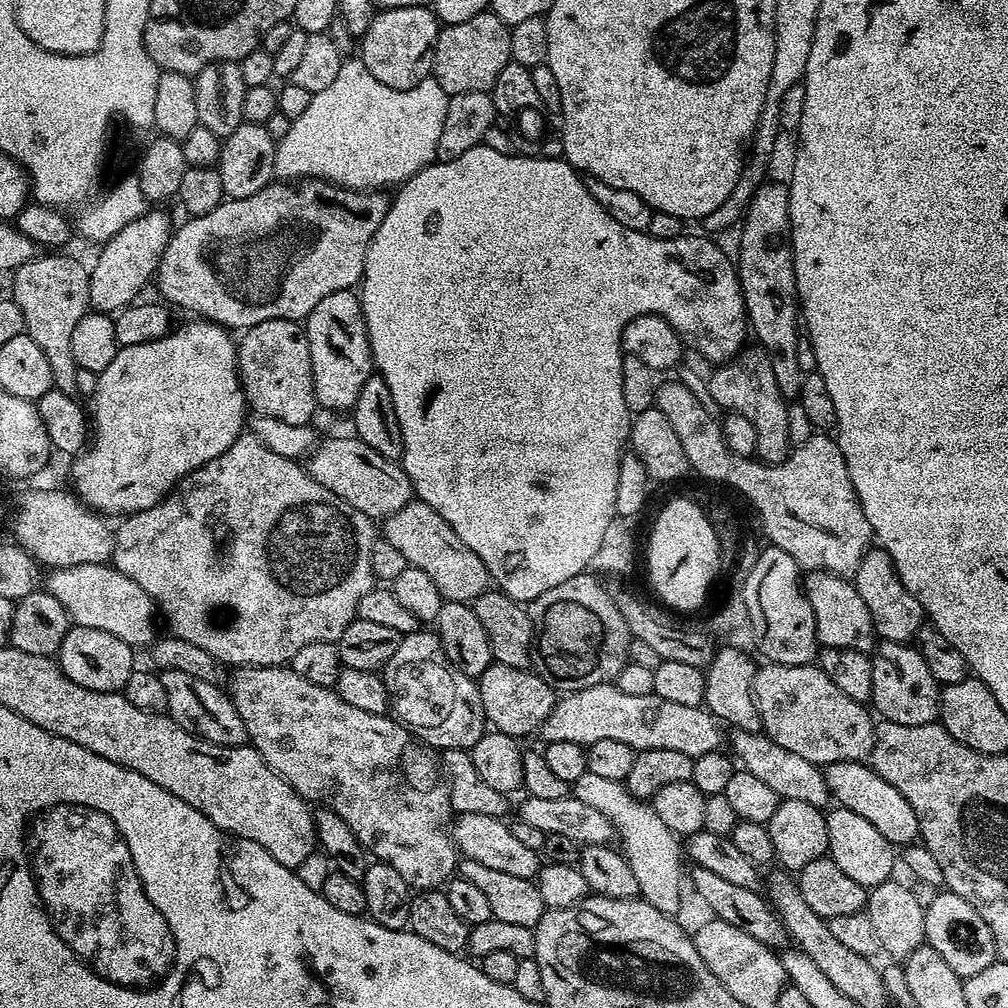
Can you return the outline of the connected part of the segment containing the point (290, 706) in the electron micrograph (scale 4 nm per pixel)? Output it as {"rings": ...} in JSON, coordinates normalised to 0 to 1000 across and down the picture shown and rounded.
{"rings":[[[289,662],[236,663],[229,668],[229,671],[225,676],[224,683],[230,691],[236,708],[240,712],[240,716],[246,721],[246,734],[249,741],[258,747],[258,751],[277,770],[282,771],[282,775],[301,794],[310,800],[331,804],[331,808],[335,808],[335,812],[339,812],[339,815],[343,815],[343,819],[347,819],[347,823],[355,831],[357,838],[361,840],[362,846],[368,847],[374,854],[391,859],[391,863],[395,863],[395,867],[399,867],[399,871],[403,871],[403,875],[411,883],[433,883],[443,878],[444,874],[449,872],[454,861],[454,846],[445,821],[450,813],[448,784],[445,775],[442,773],[442,767],[434,743],[427,741],[419,734],[413,733],[406,723],[390,713],[388,709],[376,710],[375,708],[363,708],[363,704],[354,704],[351,700],[346,700],[344,696],[339,696],[339,692],[332,685],[312,681],[312,677],[304,677],[304,673],[300,673],[294,667],[291,667]]]}

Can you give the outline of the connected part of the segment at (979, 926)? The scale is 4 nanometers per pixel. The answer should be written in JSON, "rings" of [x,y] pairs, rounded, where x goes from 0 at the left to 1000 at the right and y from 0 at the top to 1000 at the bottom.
{"rings":[[[939,883],[930,884],[927,895],[917,902],[917,932],[927,942],[931,942],[931,946],[935,946],[938,958],[942,958],[942,962],[953,970],[970,966],[990,952],[982,919],[978,919],[970,903],[966,903],[958,891],[950,891],[950,887]]]}

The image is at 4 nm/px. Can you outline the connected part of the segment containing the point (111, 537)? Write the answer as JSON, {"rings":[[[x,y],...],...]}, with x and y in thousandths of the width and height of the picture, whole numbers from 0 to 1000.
{"rings":[[[36,484],[33,488],[24,488],[20,497],[14,500],[14,507],[10,512],[10,523],[15,539],[35,553],[41,561],[49,564],[72,563],[82,560],[105,560],[111,555],[111,543],[115,538],[112,521],[107,521],[102,511],[88,506],[81,499],[78,492],[59,488],[56,484]]]}

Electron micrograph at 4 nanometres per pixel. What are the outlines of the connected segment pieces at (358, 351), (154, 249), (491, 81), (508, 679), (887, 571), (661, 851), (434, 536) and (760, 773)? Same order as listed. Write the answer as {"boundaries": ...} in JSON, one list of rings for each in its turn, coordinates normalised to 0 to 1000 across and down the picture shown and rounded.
{"boundaries":[[[[352,289],[328,290],[308,308],[300,324],[308,343],[310,378],[313,384],[313,399],[318,406],[344,410],[355,399],[363,375],[371,371],[369,348],[356,293]]],[[[151,207],[121,224],[116,232],[100,243],[95,264],[88,269],[88,303],[96,310],[113,312],[132,301],[158,269],[159,257],[163,254],[172,229],[173,221],[168,214],[161,208]]],[[[486,10],[475,12],[470,18],[462,18],[462,22],[441,24],[435,34],[435,42],[431,50],[431,62],[428,74],[442,89],[445,96],[463,90],[484,91],[491,87],[494,73],[498,73],[498,65],[506,63],[506,28],[499,24]]],[[[488,658],[474,672],[480,713],[491,725],[521,732],[531,727],[540,718],[540,713],[548,707],[554,693],[553,688],[531,666]]],[[[866,542],[855,554],[847,572],[851,589],[855,589],[855,597],[859,597],[859,605],[863,605],[863,613],[867,617],[867,625],[874,636],[882,635],[899,639],[908,636],[918,622],[919,612],[911,593],[895,581],[895,573],[891,573],[891,565],[877,545]]],[[[581,765],[577,772],[573,772],[571,777],[566,779],[566,789],[572,790],[577,796],[589,800],[596,808],[601,808],[605,815],[611,821],[614,840],[619,846],[621,855],[625,855],[625,863],[629,863],[629,872],[633,875],[635,884],[634,892],[639,893],[649,903],[657,903],[657,907],[670,910],[671,904],[675,901],[675,849],[677,853],[677,833],[667,826],[665,819],[657,816],[657,812],[647,803],[646,797],[629,792],[625,788],[622,777],[609,772],[596,772],[595,769]]],[[[410,494],[395,506],[395,510],[387,510],[380,517],[379,535],[398,547],[407,563],[420,565],[430,575],[431,581],[435,581],[441,595],[463,599],[485,586],[486,572],[478,554],[474,554],[474,550],[470,550],[470,546],[466,546],[450,526],[446,526],[446,518],[442,518],[435,506],[417,496]]],[[[730,724],[725,729],[724,746],[732,755],[733,761],[739,766],[748,768],[748,772],[760,776],[760,780],[764,780],[764,784],[768,784],[768,788],[772,788],[775,794],[804,796],[804,800],[814,804],[822,801],[823,791],[817,775],[817,762],[814,759],[800,756],[800,752],[780,744],[777,740],[772,740],[772,736],[768,736],[763,730],[758,729],[757,725],[736,726]]]]}

